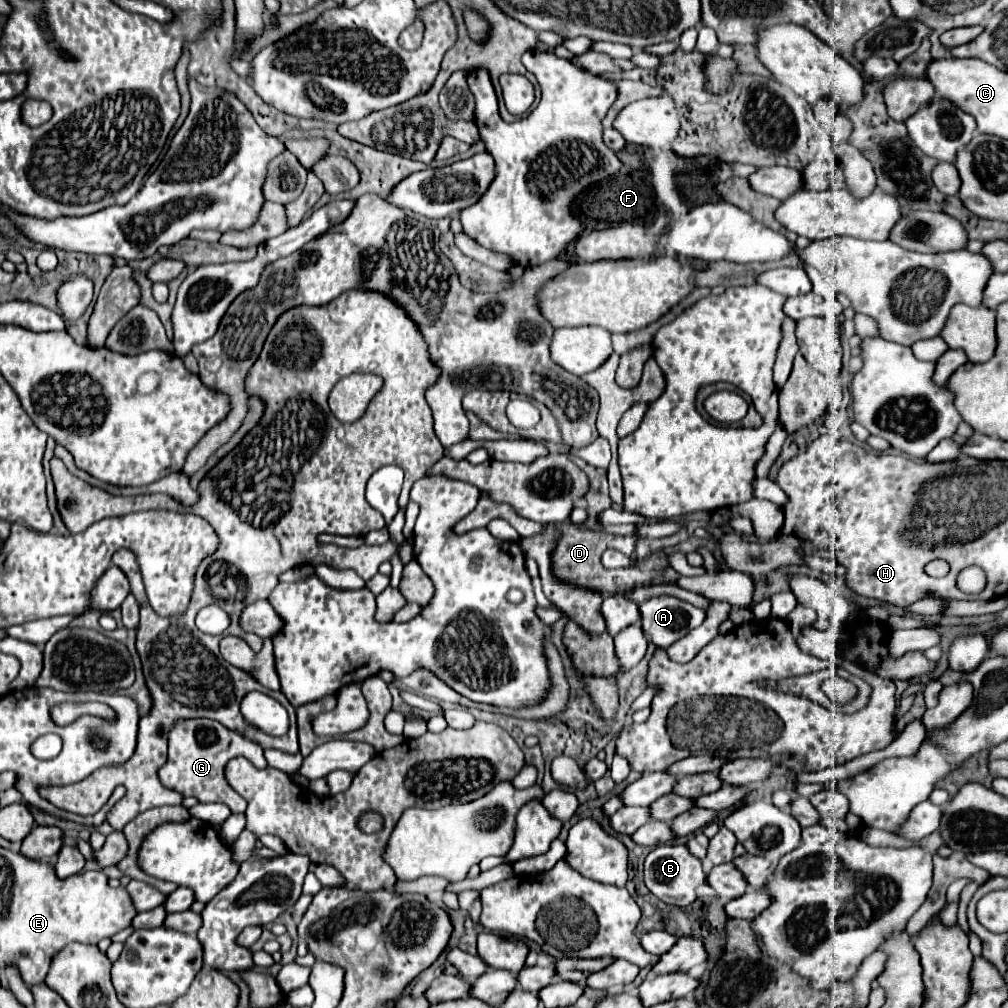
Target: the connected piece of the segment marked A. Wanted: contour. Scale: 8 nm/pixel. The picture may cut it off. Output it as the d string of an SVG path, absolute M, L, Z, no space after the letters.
M672 595L652 597L640 605L642 629L650 641L662 649L670 647L674 641L688 635L692 629L702 625L706 611L694 607Z

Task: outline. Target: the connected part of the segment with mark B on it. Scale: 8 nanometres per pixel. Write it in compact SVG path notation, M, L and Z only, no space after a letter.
M664 843L658 845L654 851L644 861L644 883L654 893L656 897L662 897L660 901L668 905L678 905L678 907L688 907L698 899L696 889L706 883L706 873L702 869L702 861L696 859L686 845L674 845L674 843Z

